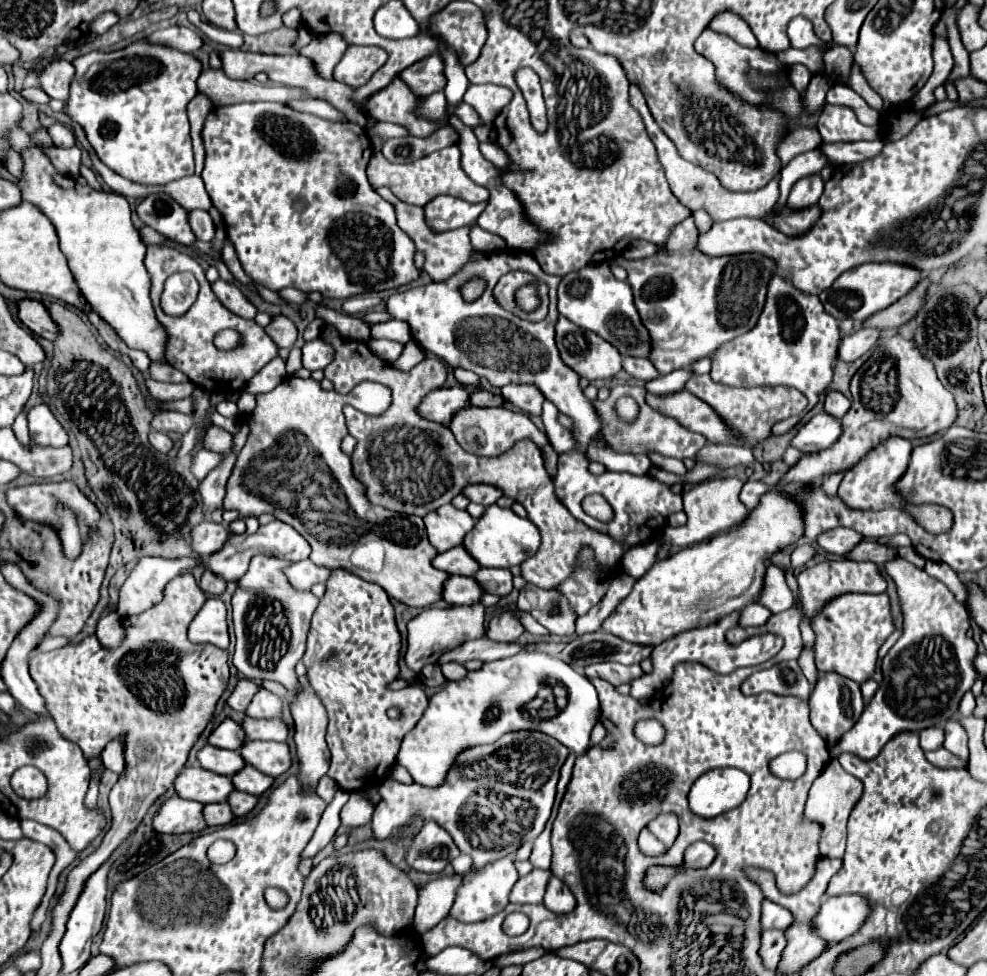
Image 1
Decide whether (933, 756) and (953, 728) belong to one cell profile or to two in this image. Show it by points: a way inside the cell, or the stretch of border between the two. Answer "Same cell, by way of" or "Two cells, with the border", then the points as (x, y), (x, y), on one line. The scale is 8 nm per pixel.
Two cells, with the border (943, 749), (950, 751), (950, 753), (956, 755), (958, 759), (962, 759), (962, 761), (965, 761), (966, 767)

